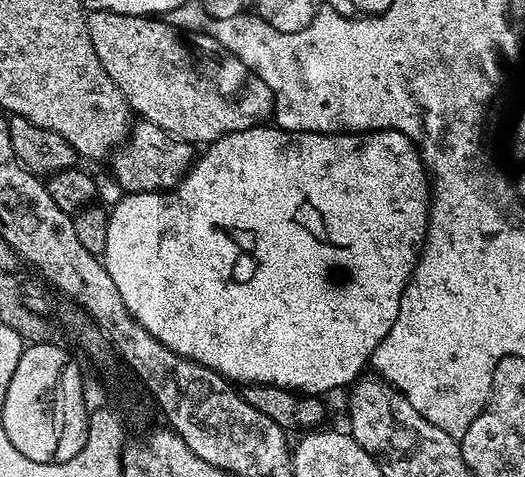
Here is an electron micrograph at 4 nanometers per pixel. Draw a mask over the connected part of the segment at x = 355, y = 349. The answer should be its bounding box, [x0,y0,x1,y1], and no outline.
[102,123,430,395]

